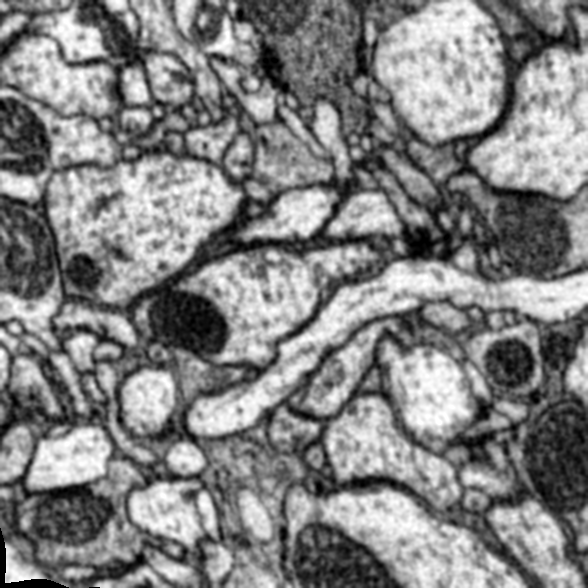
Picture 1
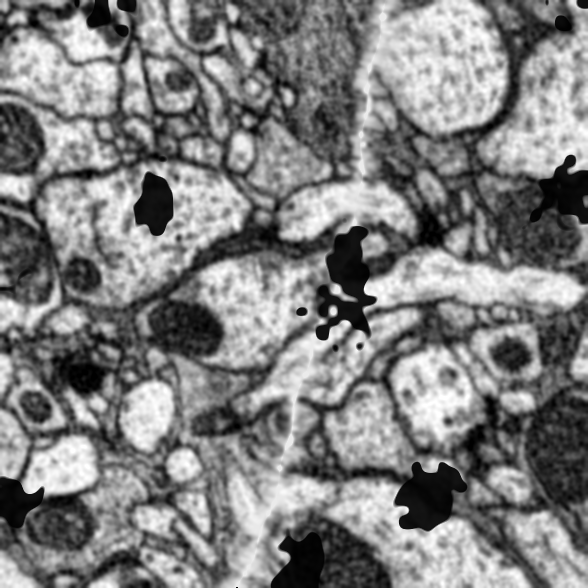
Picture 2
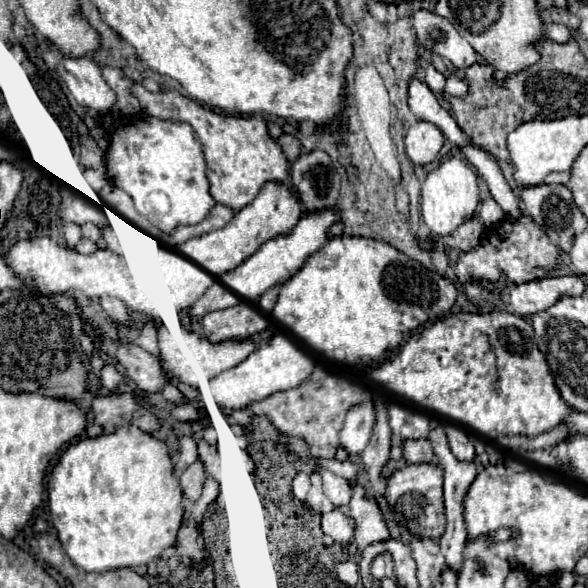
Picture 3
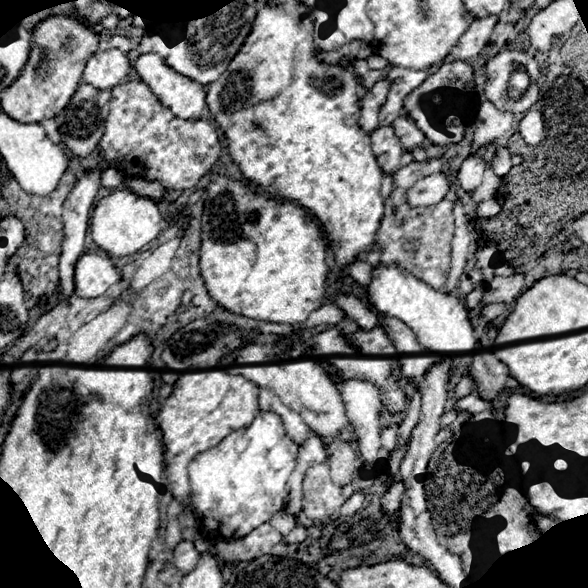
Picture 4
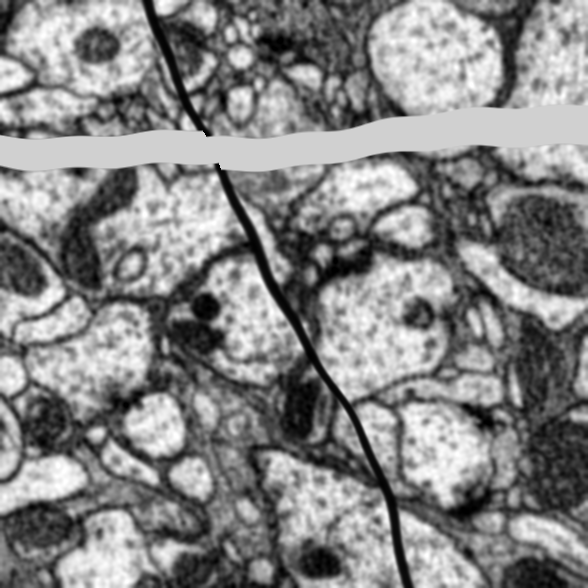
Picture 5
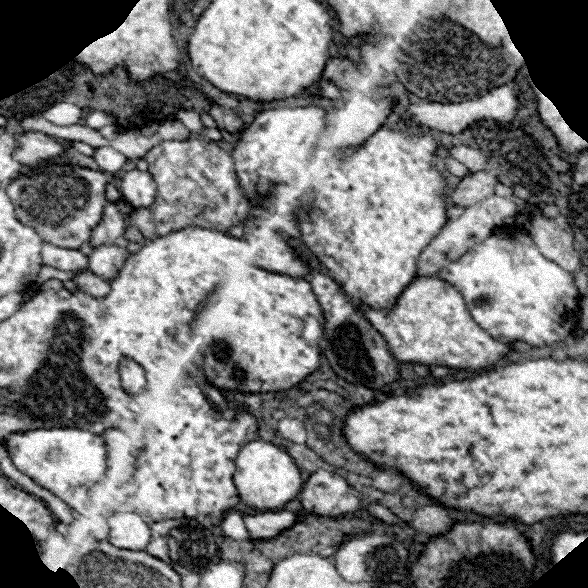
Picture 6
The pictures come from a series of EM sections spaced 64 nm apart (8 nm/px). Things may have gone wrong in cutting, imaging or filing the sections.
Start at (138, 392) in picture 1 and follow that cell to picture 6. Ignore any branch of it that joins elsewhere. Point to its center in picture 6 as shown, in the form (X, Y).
(267, 476)

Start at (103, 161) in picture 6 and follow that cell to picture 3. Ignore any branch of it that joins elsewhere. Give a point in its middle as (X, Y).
(340, 493)

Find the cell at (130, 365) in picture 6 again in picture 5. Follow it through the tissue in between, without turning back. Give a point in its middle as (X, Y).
(130, 267)

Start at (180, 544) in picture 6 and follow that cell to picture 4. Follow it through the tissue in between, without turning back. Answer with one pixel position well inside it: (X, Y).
(81, 124)

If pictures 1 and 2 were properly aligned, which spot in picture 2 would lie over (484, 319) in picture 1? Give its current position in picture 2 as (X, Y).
(485, 313)

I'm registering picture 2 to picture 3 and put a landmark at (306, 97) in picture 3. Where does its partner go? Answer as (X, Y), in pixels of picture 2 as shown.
(306, 490)

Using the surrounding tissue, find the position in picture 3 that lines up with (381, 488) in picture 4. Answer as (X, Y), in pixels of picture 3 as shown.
(64, 259)

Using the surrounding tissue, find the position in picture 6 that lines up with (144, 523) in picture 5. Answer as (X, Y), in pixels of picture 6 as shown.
(319, 557)

